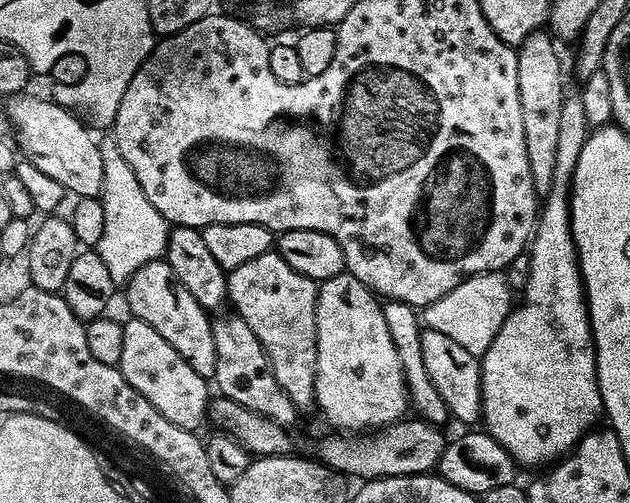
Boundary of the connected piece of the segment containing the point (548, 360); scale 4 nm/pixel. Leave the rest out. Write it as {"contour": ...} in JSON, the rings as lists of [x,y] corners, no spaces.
{"contour":[[[565,95],[562,114],[558,118],[558,154],[554,154],[554,182],[550,186],[548,195],[543,197],[542,203],[538,208],[538,219],[532,233],[530,251],[528,252],[530,262],[529,276],[522,291],[524,301],[521,304],[519,301],[512,311],[508,313],[506,322],[502,322],[502,330],[498,330],[498,334],[494,334],[494,342],[490,342],[490,348],[486,350],[486,354],[479,357],[480,411],[482,413],[483,427],[516,459],[517,465],[524,467],[525,464],[528,468],[534,467],[535,464],[544,464],[543,466],[551,465],[553,462],[559,461],[565,454],[571,453],[579,445],[580,439],[599,425],[596,423],[602,420],[602,413],[604,412],[602,394],[596,381],[596,349],[592,346],[592,323],[588,321],[588,301],[584,298],[584,282],[580,279],[580,263],[576,257],[576,247],[572,237],[572,223],[570,222],[570,210],[572,209],[570,203],[570,185],[572,175],[578,166],[578,154],[582,154],[582,146],[586,142],[589,131],[590,125],[586,122],[586,110],[582,110],[582,102],[579,95]]]}

